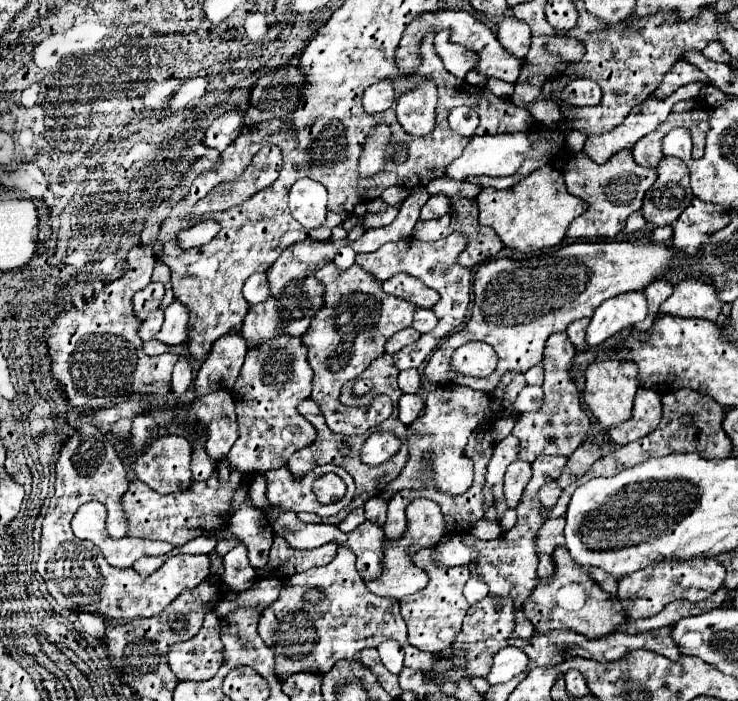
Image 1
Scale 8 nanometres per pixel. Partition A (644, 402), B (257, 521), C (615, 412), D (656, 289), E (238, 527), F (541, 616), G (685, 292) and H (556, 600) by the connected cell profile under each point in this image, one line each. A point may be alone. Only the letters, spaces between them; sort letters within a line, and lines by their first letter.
A
B E
C
D
F H
G

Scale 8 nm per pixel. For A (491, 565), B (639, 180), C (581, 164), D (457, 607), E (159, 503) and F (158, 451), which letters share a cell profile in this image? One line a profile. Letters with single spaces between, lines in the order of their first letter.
A
B C
D
E
F

